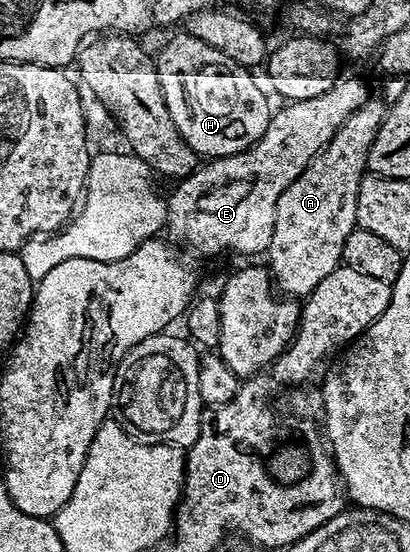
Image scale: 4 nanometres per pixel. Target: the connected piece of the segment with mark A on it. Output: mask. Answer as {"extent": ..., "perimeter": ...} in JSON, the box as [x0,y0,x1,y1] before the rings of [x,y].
{"extent":[266,97,385,297],"perimeter":[[[372,97],[357,111],[350,113],[350,117],[346,117],[338,133],[334,133],[332,140],[324,146],[324,150],[313,157],[304,172],[288,186],[286,193],[278,197],[274,233],[266,252],[266,267],[273,284],[285,296],[307,297],[318,285],[318,281],[322,281],[322,277],[330,277],[330,273],[341,266],[342,245],[346,245],[346,237],[350,237],[350,233],[357,228],[358,189],[360,182],[366,177],[368,150],[382,125],[385,110],[385,104],[380,104],[376,97]]]}

